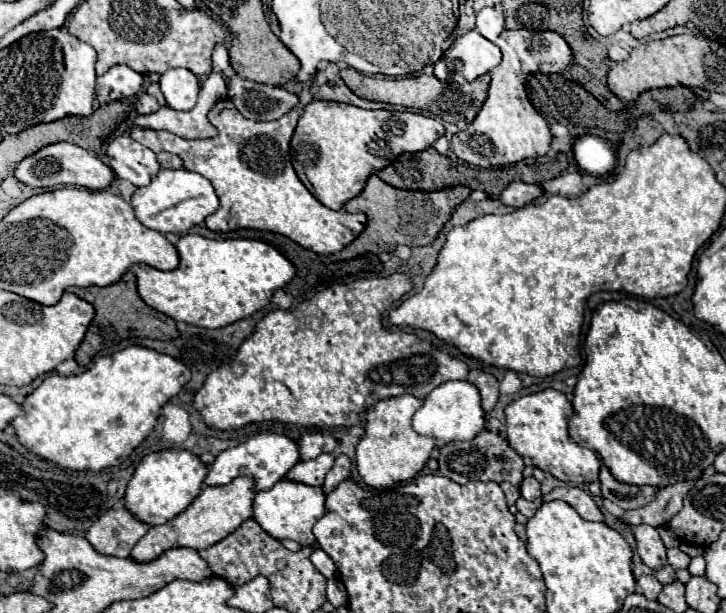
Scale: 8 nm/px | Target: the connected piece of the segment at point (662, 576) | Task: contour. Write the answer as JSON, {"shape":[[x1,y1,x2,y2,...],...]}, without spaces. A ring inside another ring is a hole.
{"shape":[[664,565,660,571,654,573,654,577,656,577,662,585,668,585,668,583,676,581,676,571,674,571,670,565]]}

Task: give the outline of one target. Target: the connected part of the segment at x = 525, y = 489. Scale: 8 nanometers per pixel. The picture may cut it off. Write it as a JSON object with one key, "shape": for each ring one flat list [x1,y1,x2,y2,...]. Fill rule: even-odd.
{"shape":[[526,477,526,479,522,481,520,493,522,493,522,497,528,499,528,501,536,501,536,499,542,497,542,493,540,493,540,483,538,483,534,477]]}

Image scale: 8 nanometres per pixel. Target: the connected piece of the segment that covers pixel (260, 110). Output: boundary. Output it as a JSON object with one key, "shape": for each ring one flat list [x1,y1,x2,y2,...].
{"shape":[[232,75,228,97,236,103,236,109,248,119,278,119,298,105,296,93,286,91,284,87,270,87,254,81,246,81,238,75]]}

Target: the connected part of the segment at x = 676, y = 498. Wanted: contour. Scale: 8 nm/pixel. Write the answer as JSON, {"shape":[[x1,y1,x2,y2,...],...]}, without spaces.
{"shape":[[694,481,676,483,676,485,668,485,664,489,658,489,652,503,648,503,646,507,640,507,640,509,624,511,622,521,632,527,642,525,642,523,652,525,652,527,668,525,670,519,682,509,682,499,688,493,688,489,692,487,692,483]]}

